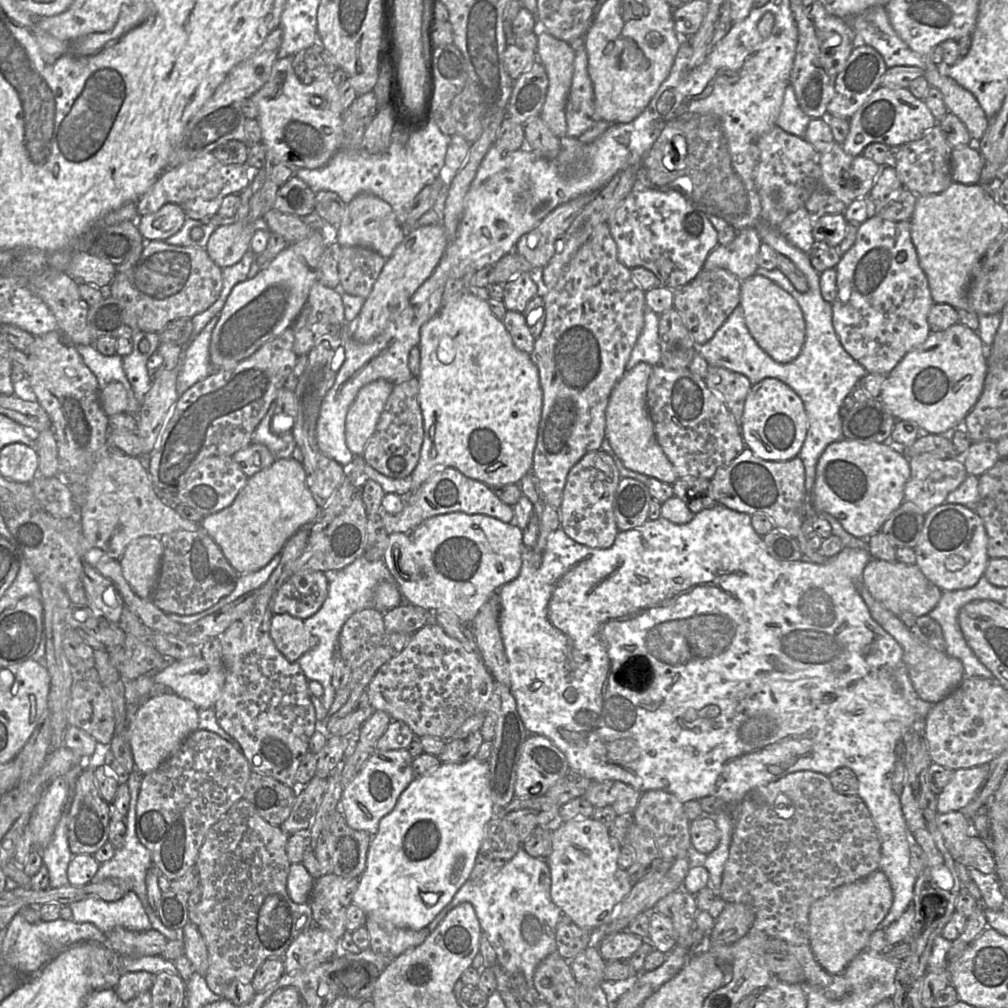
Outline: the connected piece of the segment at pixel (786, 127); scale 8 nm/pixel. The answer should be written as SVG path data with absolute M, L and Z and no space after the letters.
M791 84L785 89L777 126L789 134L804 138L811 117L800 108Z

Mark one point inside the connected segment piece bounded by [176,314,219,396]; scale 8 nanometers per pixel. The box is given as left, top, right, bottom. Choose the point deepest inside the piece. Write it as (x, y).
(196, 366)

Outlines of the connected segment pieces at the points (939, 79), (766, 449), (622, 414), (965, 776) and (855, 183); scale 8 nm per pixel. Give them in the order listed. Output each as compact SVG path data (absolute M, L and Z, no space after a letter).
M930 58L926 59L926 63L923 78L942 93L948 112L965 124L971 139L981 139L988 128L989 119L975 96L951 77L941 74Z
M766 377L753 384L744 404L741 433L746 447L757 457L786 461L799 455L808 431L808 417L800 396L786 383Z
M639 362L614 386L606 409L606 438L624 466L634 472L656 478L667 484L678 479L675 468L659 445L647 405L648 381L652 366Z
M987 765L958 769L937 797L937 812L962 811L978 794L988 773Z
M834 141L830 151L820 154L821 187L849 204L859 197L868 196L881 168L862 154L857 156L846 154L842 145Z

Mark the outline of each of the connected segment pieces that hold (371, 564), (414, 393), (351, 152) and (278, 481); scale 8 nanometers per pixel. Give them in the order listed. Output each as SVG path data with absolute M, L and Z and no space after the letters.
M361 556L350 565L330 575L328 595L322 607L314 615L304 620L306 629L312 635L310 638L311 649L297 662L308 681L317 681L322 685L324 693L319 699L327 711L336 696L331 680L341 629L354 613L367 608L375 608L374 590L382 581L394 582L384 560L368 561L365 556Z
M413 376L406 382L394 385L362 456L379 473L392 479L404 479L412 475L418 464L423 440L424 423L419 403L419 381L418 377Z
M432 119L426 128L399 134L392 132L392 141L386 152L371 154L365 148L339 149L324 166L316 169L299 168L295 175L302 179L316 194L319 191L332 191L348 204L360 193L371 193L393 209L399 224L405 225L411 205L422 189L431 185L440 176L445 166L445 157L450 136L441 132Z
M294 458L276 460L271 466L248 478L246 485L227 508L207 516L200 522L202 529L215 541L238 574L248 574L265 567L301 528L309 527L320 516L320 508L307 483L303 464Z

